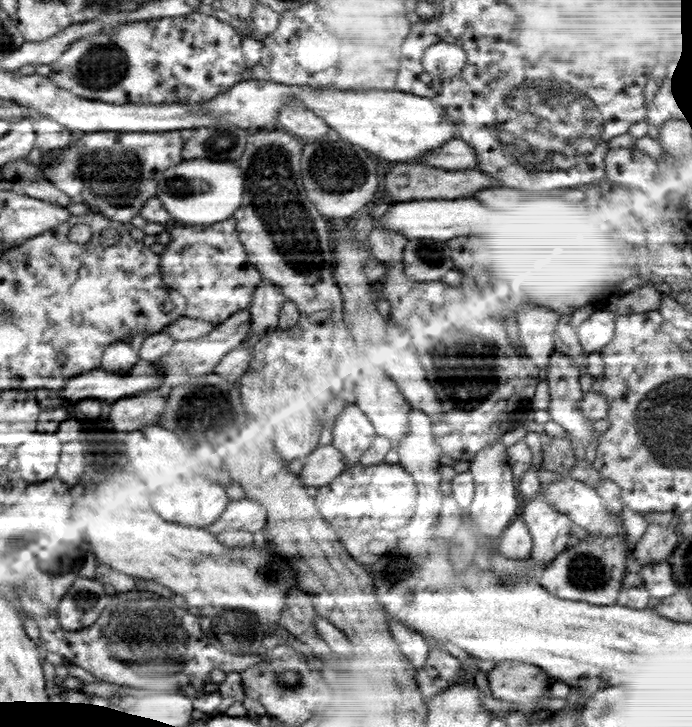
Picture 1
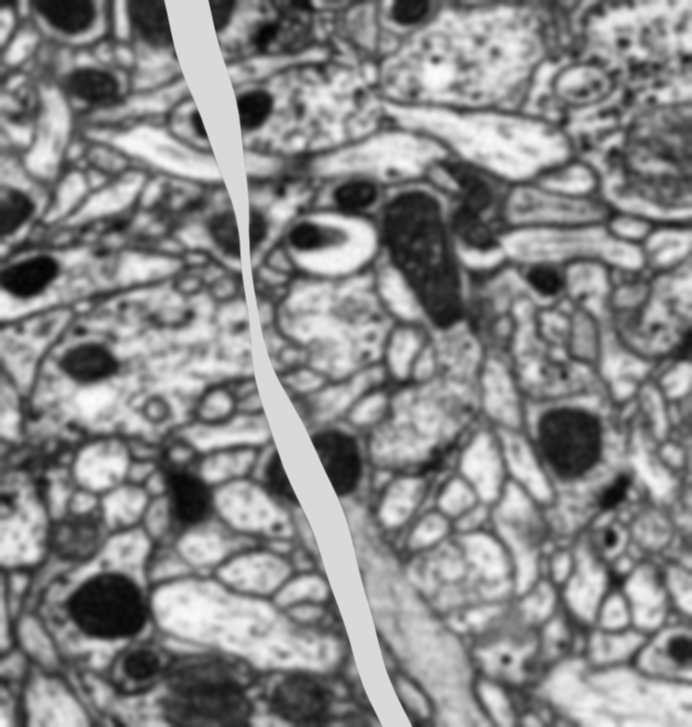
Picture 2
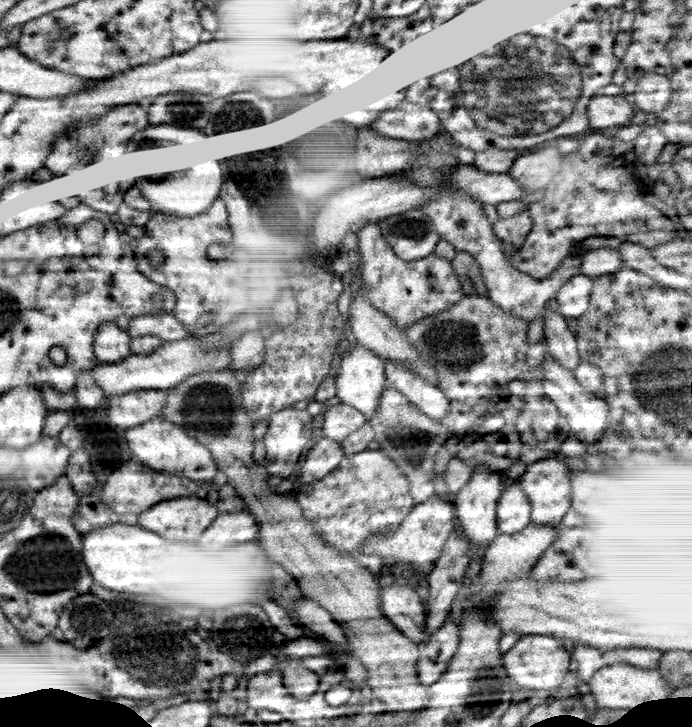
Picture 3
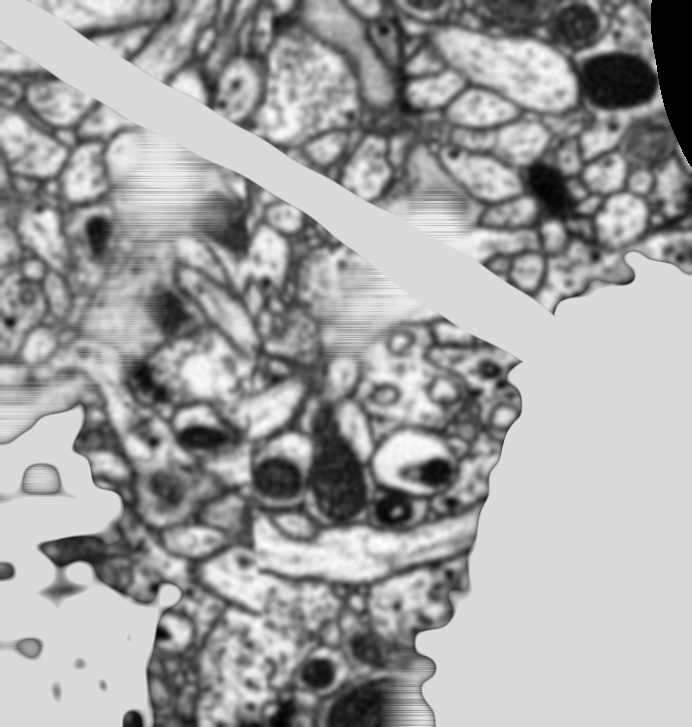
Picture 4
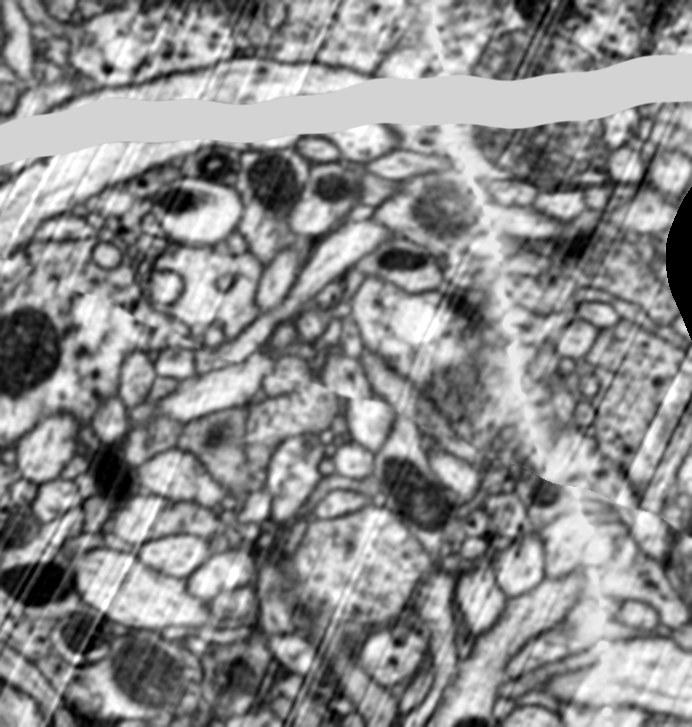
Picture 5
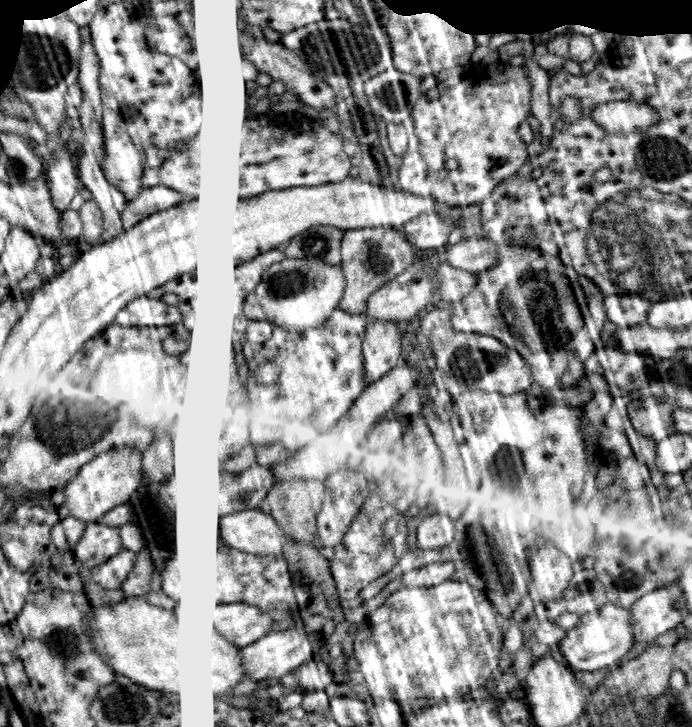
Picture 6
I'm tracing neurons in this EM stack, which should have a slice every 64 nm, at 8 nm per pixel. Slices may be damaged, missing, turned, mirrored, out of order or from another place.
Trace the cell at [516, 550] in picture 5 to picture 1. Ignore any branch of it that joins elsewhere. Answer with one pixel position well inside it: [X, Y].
[514, 544]

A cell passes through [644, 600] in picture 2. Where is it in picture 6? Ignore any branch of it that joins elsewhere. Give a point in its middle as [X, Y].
[656, 612]

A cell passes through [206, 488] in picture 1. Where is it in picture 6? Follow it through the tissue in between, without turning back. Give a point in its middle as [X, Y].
[242, 625]

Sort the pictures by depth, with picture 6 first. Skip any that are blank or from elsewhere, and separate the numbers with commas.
6, 5, 4, 3, 2, 1

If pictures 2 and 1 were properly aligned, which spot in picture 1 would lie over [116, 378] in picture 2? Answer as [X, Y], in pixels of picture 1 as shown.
[23, 328]

